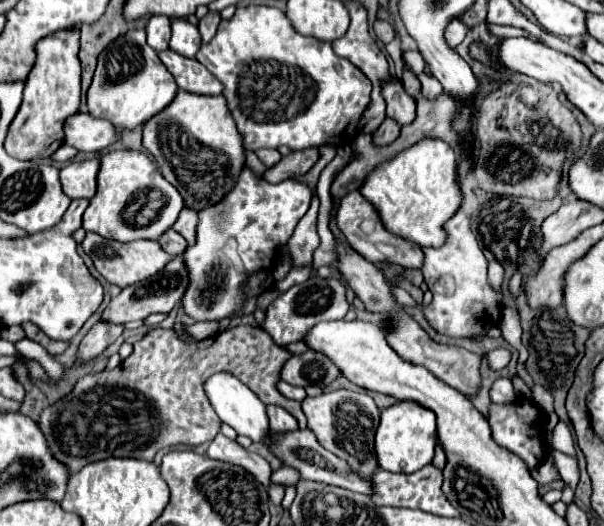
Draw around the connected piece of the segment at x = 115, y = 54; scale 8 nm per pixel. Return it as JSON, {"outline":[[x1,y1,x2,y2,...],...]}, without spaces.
{"outline":[[131,29,115,39,101,55,93,83,87,89,87,107,93,117,107,119,117,131,141,127,147,119,163,111,177,95,177,83,163,67,157,53,147,45,143,29]]}

